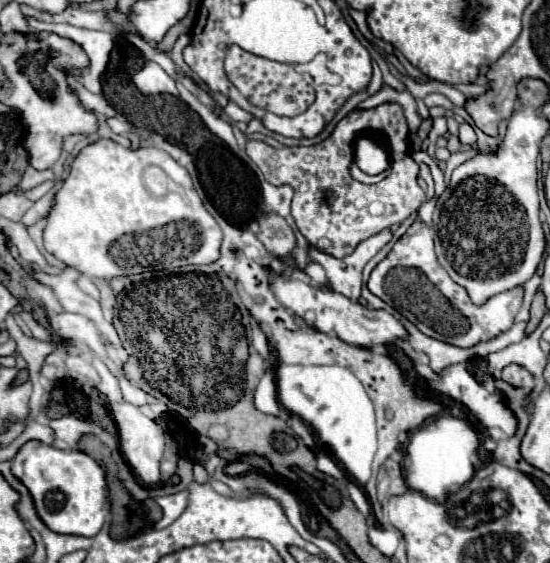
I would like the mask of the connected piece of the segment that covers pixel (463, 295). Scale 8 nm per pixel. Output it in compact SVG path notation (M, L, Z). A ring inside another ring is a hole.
M415 221L405 235L393 245L387 257L371 271L367 287L373 295L383 299L387 305L397 309L427 337L445 341L455 347L473 347L481 341L489 341L499 333L513 327L515 315L523 303L523 287L513 287L495 297L489 297L483 305L475 305L467 289L457 285L447 271L439 265L433 251L431 229L423 221ZM405 267L405 269L399 269Z

